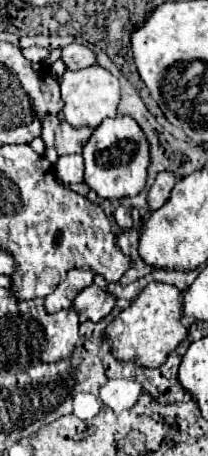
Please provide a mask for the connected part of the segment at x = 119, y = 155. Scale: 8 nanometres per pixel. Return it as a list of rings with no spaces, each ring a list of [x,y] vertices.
[[[133,117],[105,119],[83,147],[85,183],[103,199],[123,199],[143,191],[149,169],[149,141]]]

